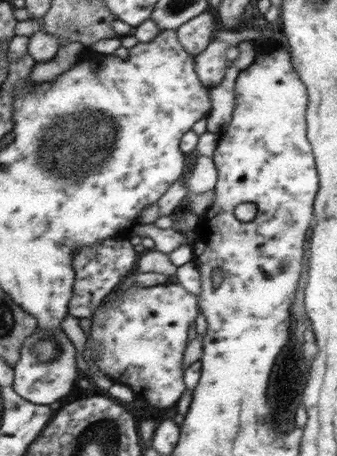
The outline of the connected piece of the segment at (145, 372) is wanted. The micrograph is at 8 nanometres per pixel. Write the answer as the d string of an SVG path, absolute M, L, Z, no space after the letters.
M168 282L167 284L161 284L157 286L141 287L139 285L132 285L127 290L115 292L111 294L107 300L103 301L101 305L94 311L91 317L93 325L91 326L91 332L89 332L89 338L91 339L91 358L93 362L101 369L103 374L107 375L111 380L123 380L121 385L126 385L135 394L142 396L147 404L159 408L167 408L167 406L173 406L177 403L181 394L186 391L186 385L184 382L184 369L183 369L183 356L187 349L189 342L189 326L191 322L195 322L199 314L198 298L195 294L187 292L183 286Z

